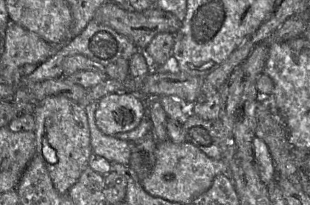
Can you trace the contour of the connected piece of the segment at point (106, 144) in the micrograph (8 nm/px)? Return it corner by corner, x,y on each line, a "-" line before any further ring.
96,101
84,108
88,119
93,155
103,157
108,161
113,159
130,162
132,150
136,144
121,140
114,135
104,134
96,125
95,111
97,108
98,102

